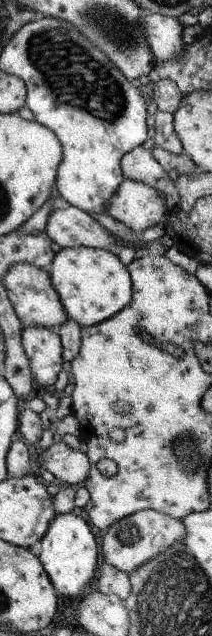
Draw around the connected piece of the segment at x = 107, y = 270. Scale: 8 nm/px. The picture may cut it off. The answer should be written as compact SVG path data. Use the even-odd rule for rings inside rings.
M103 247L62 248L54 254L48 274L65 313L69 318L77 320L83 328L109 319L109 316L121 311L132 298L129 270L118 256Z

